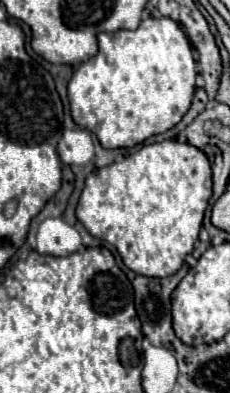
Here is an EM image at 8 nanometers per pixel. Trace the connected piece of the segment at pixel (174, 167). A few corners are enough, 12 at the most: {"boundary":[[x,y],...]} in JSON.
{"boundary":[[144,145],[92,171],[76,217],[168,277],[194,249],[208,157]]}

